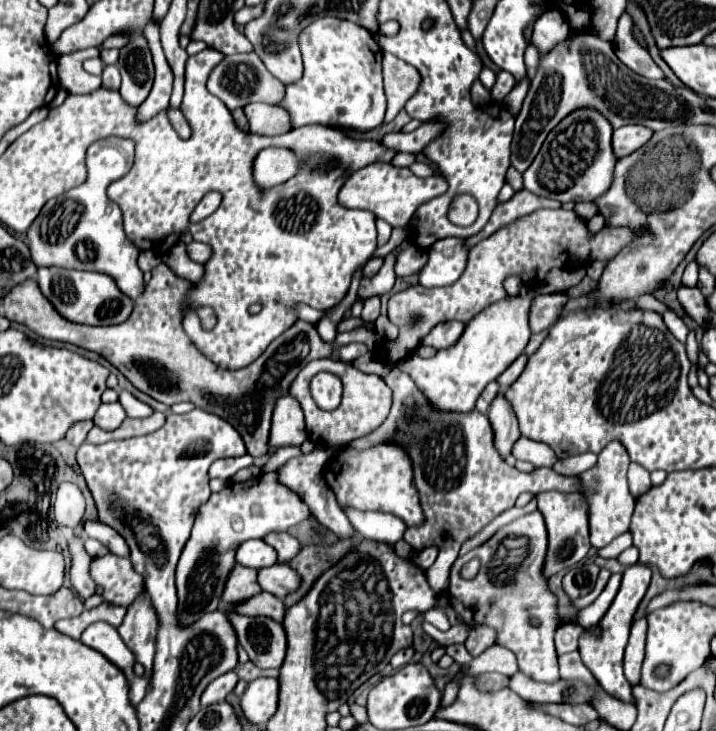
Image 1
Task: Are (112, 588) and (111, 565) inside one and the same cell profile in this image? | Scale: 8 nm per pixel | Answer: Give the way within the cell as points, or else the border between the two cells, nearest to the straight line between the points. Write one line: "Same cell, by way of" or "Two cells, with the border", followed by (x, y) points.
Same cell, by way of (113, 589), (119, 584)

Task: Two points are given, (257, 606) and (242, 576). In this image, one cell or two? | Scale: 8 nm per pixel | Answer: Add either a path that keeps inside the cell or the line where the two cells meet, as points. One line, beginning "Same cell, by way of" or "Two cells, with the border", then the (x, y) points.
Two cells, with the border (232, 608), (238, 606), (239, 604), (245, 603), (247, 600), (253, 598), (253, 596), (257, 596), (257, 594), (260, 594), (262, 591)

